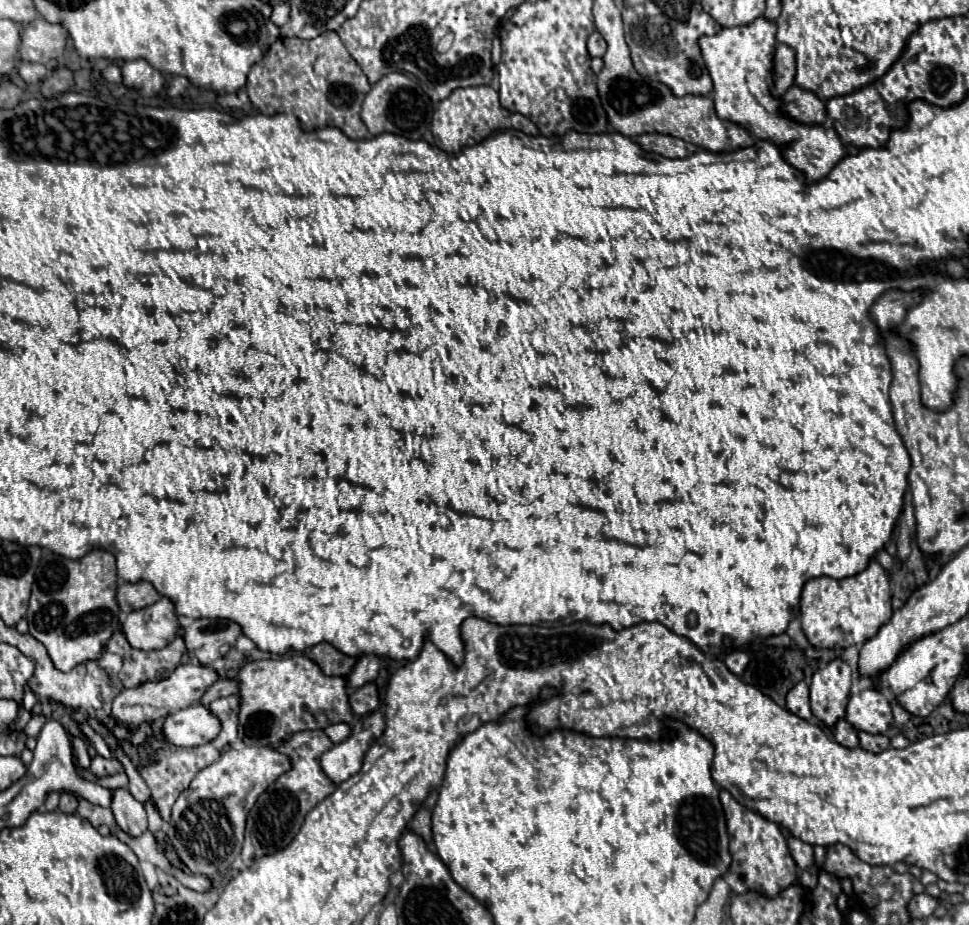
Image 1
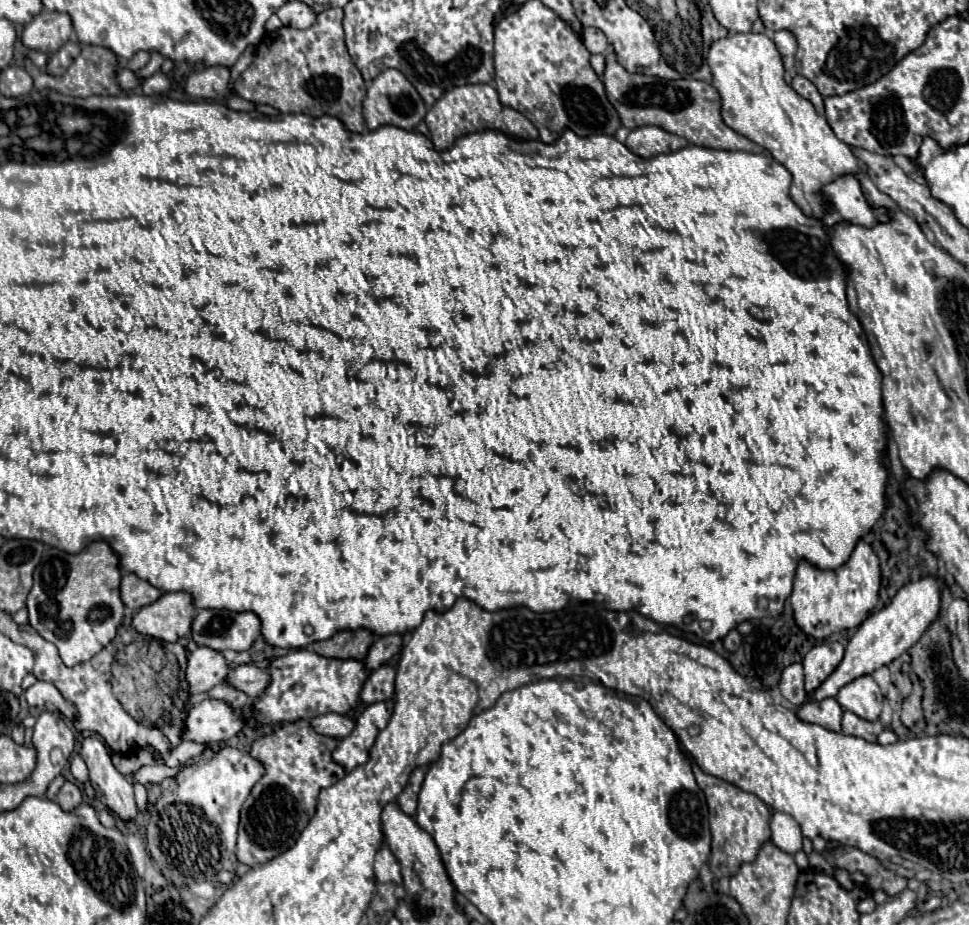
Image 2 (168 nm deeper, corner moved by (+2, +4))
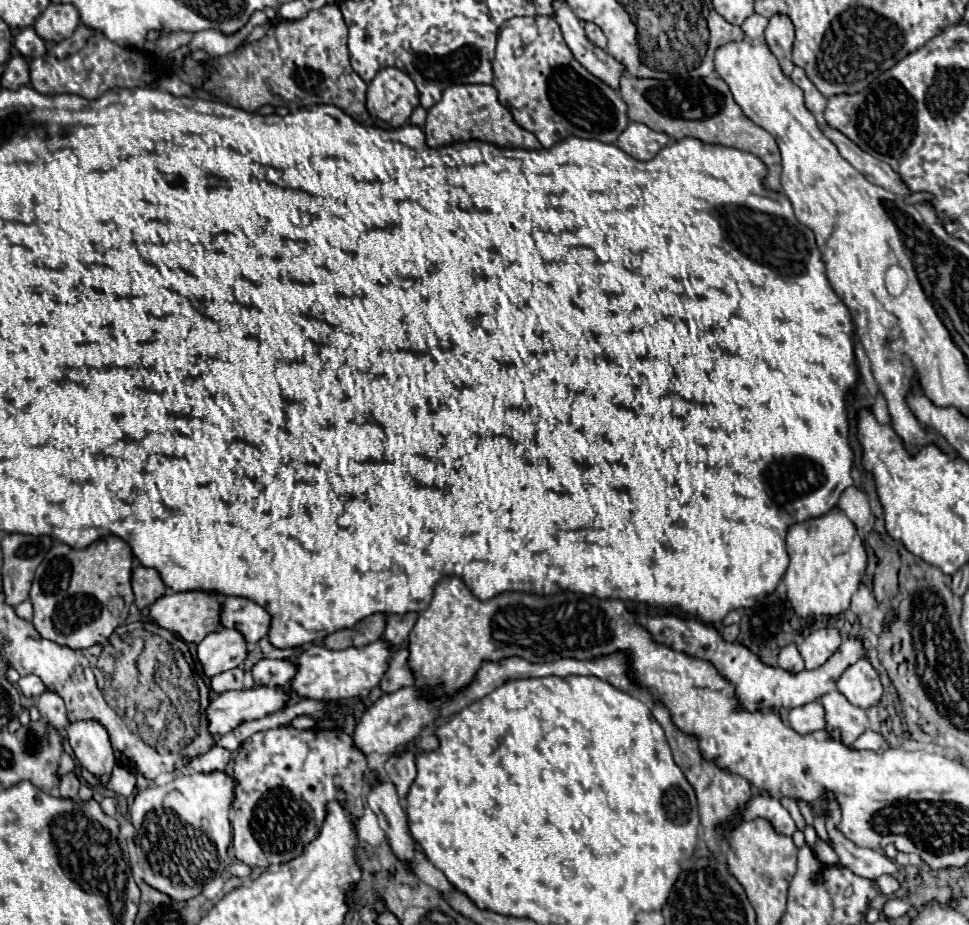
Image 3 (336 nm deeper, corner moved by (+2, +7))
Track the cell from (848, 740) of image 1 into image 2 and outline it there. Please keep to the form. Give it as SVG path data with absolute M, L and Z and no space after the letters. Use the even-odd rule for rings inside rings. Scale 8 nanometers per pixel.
M823 699L819 703L807 701L799 711L797 717L801 721L817 723L821 727L827 727L829 731L841 731L841 719L843 719L843 709L835 699Z

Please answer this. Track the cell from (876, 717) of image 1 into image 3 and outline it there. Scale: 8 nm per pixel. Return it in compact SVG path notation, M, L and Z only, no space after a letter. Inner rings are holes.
M859 658L843 672L843 676L837 680L837 690L859 708L875 706L883 694L879 674L867 658Z

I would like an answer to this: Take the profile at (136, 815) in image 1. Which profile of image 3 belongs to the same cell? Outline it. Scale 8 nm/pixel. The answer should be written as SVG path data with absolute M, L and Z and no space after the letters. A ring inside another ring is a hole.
M97 720L69 722L65 730L73 754L81 762L81 766L107 780L109 772L117 764L107 730Z

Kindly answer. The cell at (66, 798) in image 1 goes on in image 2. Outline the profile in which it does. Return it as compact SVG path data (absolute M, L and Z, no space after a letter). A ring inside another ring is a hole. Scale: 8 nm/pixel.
M65 781L65 785L59 789L57 803L59 807L63 807L63 811L73 811L81 805L81 791L71 781Z

